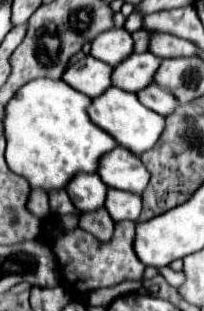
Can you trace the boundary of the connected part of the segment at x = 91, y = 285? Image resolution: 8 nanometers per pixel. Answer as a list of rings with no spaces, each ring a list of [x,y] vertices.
[[[121,221],[115,225],[115,235],[109,243],[97,243],[87,231],[75,229],[71,233],[57,233],[51,225],[47,225],[47,235],[53,239],[53,251],[61,265],[61,285],[73,293],[89,293],[101,287],[113,287],[123,281],[139,281],[143,277],[145,265],[137,259],[133,249],[135,241],[135,221]]]

